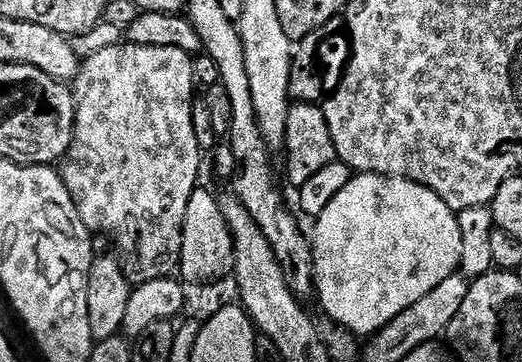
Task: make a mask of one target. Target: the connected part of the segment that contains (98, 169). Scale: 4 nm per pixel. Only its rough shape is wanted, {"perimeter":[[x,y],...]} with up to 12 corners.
{"perimeter":[[82,59],[61,173],[132,283],[176,273],[195,66]]}

